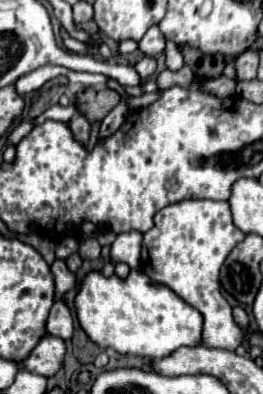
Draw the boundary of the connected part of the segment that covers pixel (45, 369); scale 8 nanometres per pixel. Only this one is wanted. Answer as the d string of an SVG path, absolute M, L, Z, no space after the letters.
M44 336L36 348L30 352L30 356L22 362L22 366L30 372L42 374L42 376L54 376L64 360L66 344L60 338L54 336Z

